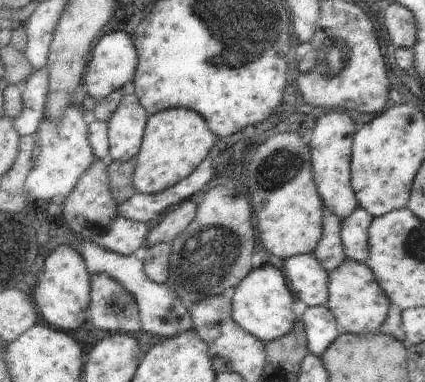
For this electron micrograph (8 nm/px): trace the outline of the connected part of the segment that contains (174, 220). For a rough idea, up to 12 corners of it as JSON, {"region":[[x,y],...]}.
{"region":[[194,199],[182,202],[148,232],[146,250],[171,243],[193,222]]}

